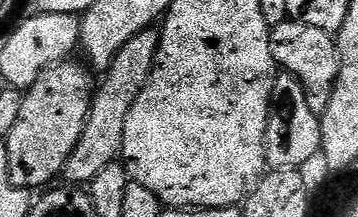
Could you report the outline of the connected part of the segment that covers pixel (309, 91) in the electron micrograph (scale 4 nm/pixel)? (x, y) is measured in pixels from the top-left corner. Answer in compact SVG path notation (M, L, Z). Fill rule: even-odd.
M287 18L285 23L276 25L271 30L270 48L275 64L304 89L304 97L312 113L322 116L328 109L328 101L332 101L340 69L335 36L324 29L316 29L313 25L304 25L298 19Z

